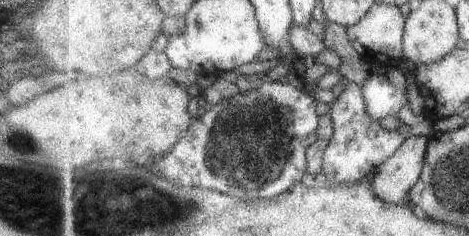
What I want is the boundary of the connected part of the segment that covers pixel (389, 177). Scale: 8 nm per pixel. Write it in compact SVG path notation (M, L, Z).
M431 128L425 136L407 137L388 161L373 172L372 189L386 203L399 204L421 178L430 138L436 134Z

